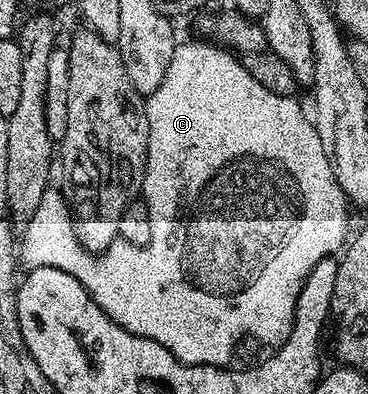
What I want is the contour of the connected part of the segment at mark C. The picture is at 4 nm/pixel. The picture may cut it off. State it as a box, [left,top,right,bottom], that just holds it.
[21,43,349,366]

